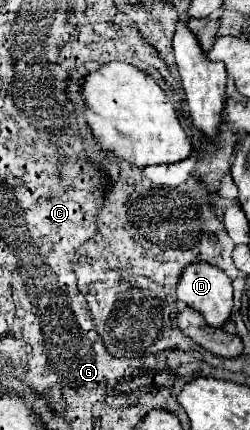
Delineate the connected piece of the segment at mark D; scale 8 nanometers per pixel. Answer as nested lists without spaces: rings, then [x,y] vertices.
[[[194,261],[180,275],[176,295],[188,307],[200,311],[208,325],[222,327],[232,311],[230,277],[206,261]]]

